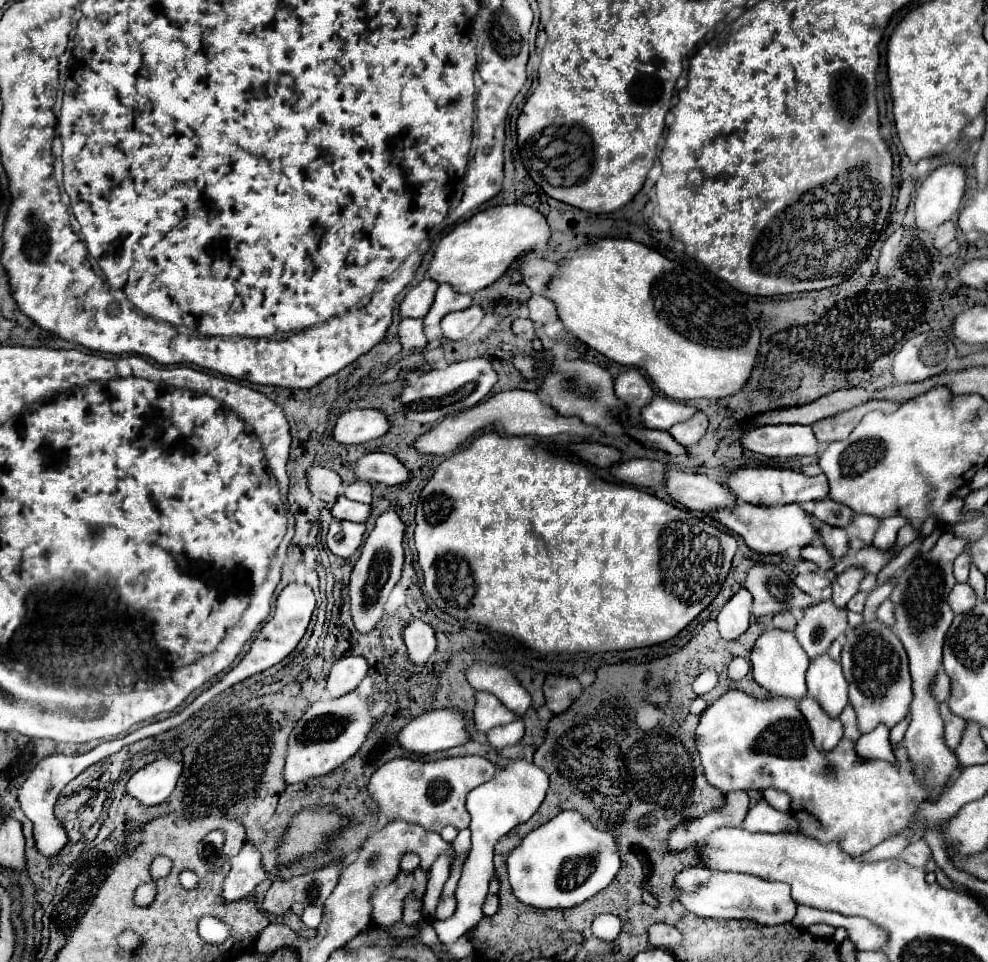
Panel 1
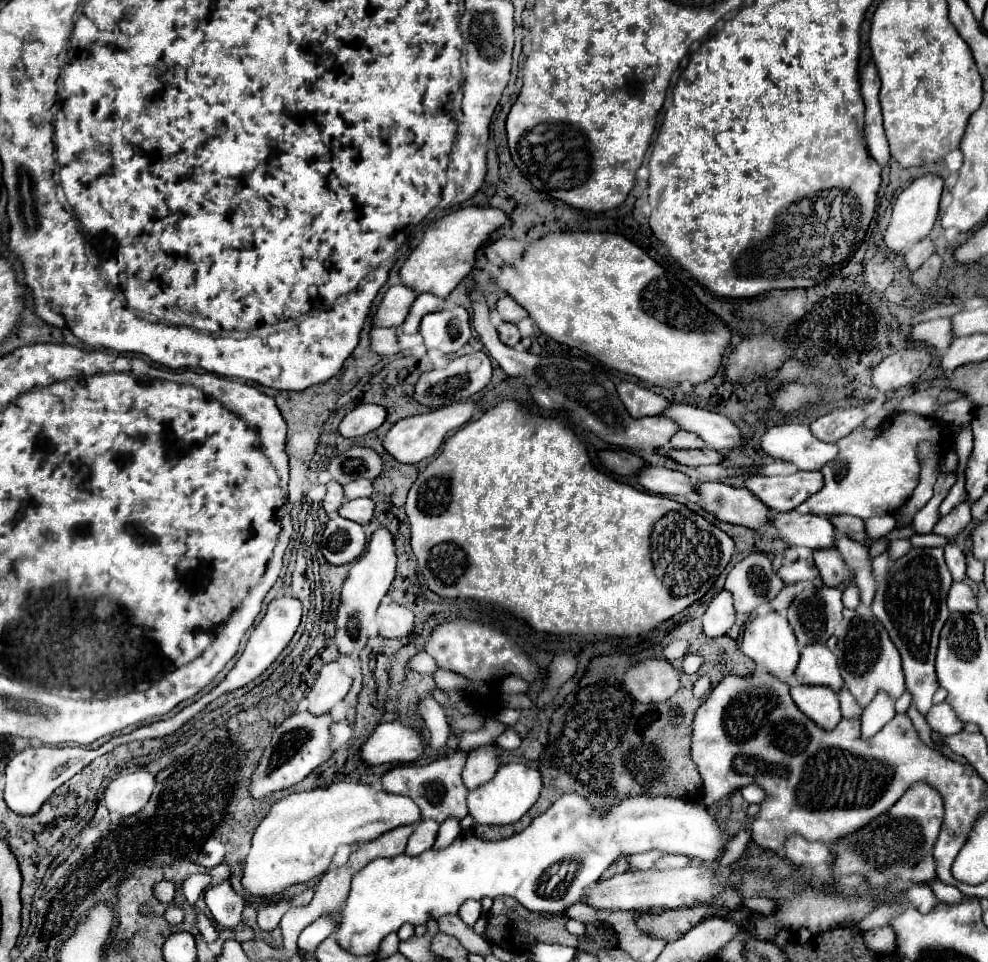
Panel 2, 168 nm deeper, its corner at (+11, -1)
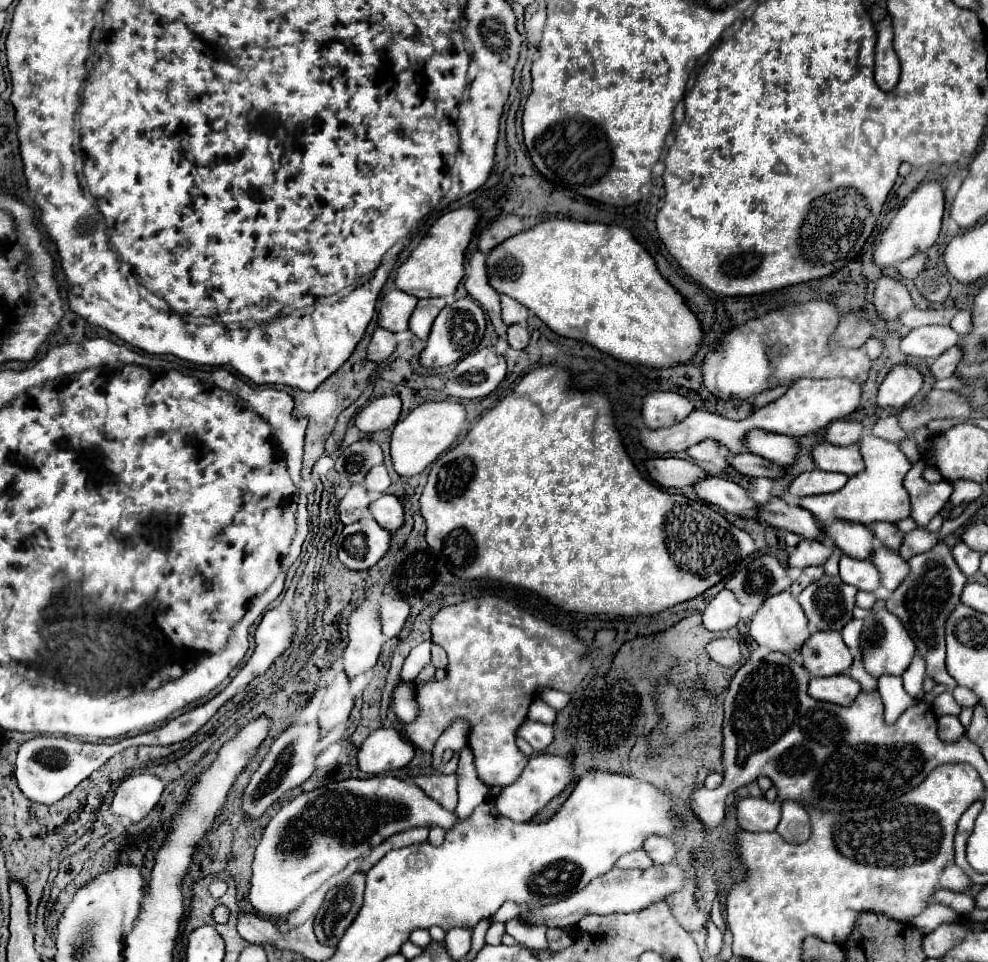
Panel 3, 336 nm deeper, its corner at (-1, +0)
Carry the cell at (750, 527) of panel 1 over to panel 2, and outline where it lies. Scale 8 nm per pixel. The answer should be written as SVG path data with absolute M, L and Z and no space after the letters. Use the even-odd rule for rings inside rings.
M791 510L785 514L773 514L773 522L769 526L775 530L775 538L785 540L789 546L819 550L831 548L835 542L835 528L825 516Z

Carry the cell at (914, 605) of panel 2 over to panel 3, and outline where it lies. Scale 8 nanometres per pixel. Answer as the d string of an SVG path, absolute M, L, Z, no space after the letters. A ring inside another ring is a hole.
M937 543L931 551L919 553L907 563L911 565L911 573L893 591L891 599L887 601L887 609L901 619L911 639L915 641L917 651L925 657L927 675L935 679L935 683L945 683L949 689L953 689L957 683L945 669L945 619L959 603L959 597L967 579L957 567L957 563L953 561L951 549L945 543Z

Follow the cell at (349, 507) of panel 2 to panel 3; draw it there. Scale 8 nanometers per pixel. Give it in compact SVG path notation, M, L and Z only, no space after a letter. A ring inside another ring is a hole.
M381 495L379 499L375 499L371 505L369 505L369 511L371 515L375 517L375 521L387 529L387 531L397 531L403 523L405 523L405 517L403 517L403 503L395 497L395 495Z

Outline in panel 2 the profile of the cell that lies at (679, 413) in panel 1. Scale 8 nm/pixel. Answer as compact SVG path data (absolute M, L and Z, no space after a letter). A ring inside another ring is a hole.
M671 404L659 416L673 418L683 430L697 432L705 440L705 444L715 450L729 450L741 444L737 426L721 414L691 404Z

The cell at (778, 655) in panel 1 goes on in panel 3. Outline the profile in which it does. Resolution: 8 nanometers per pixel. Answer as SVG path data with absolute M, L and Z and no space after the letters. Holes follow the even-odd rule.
M785 591L785 593L777 593L777 595L765 599L765 603L761 605L761 609L751 619L749 635L759 645L767 645L771 651L793 653L793 651L801 649L801 645L809 639L811 633L807 629L807 617L805 617L801 605L797 603L797 599L789 591Z

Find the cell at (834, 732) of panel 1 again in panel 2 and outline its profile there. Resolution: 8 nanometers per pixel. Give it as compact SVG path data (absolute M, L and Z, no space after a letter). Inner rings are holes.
M791 686L791 698L797 708L811 718L819 728L833 730L837 722L841 722L839 712L839 696L825 686Z

